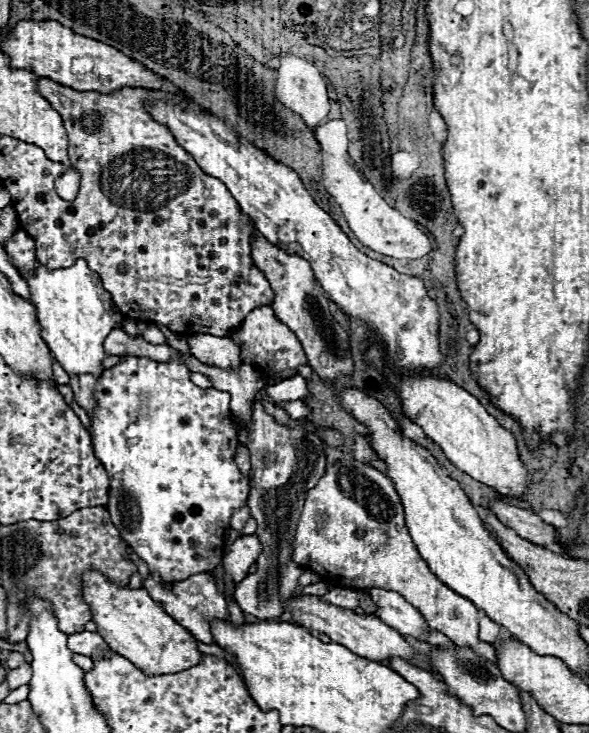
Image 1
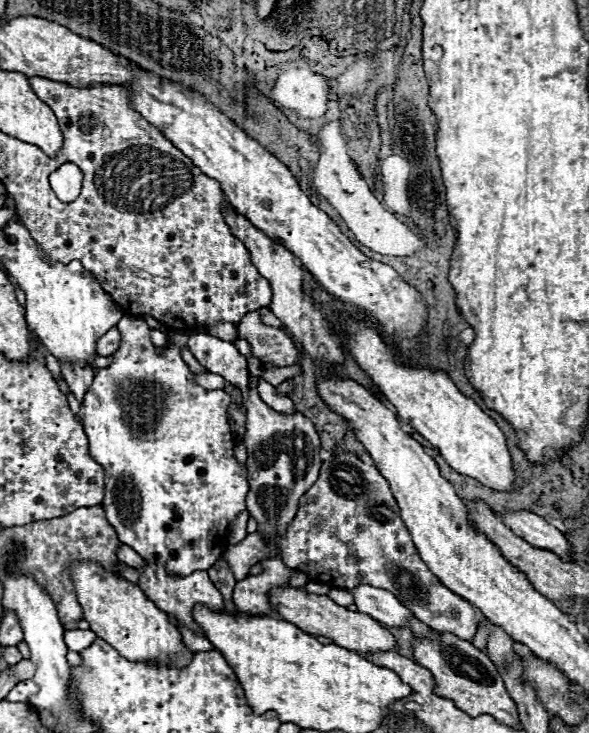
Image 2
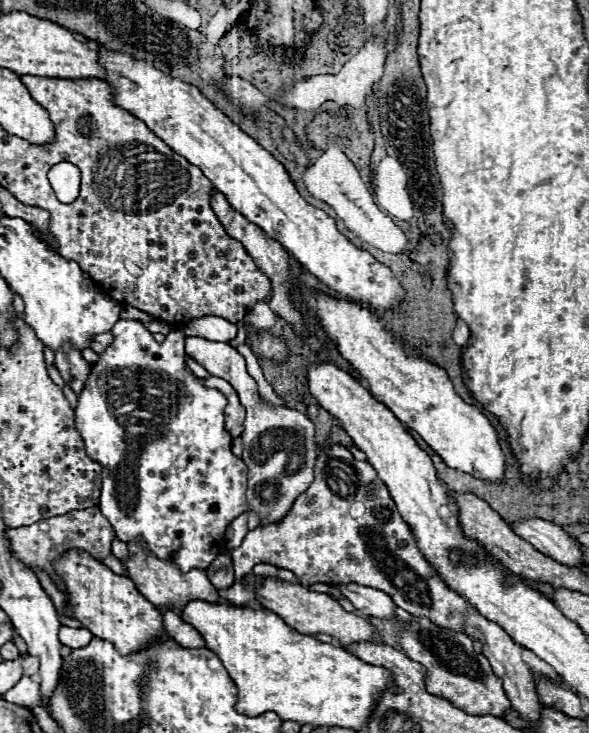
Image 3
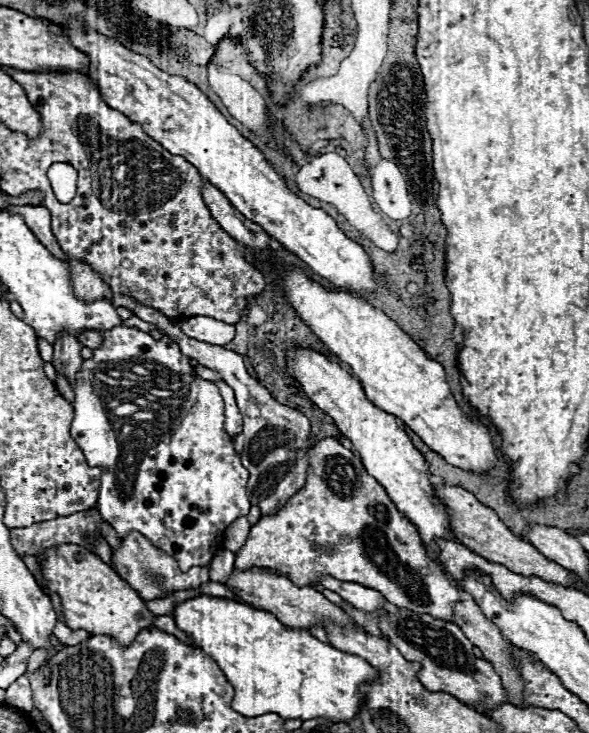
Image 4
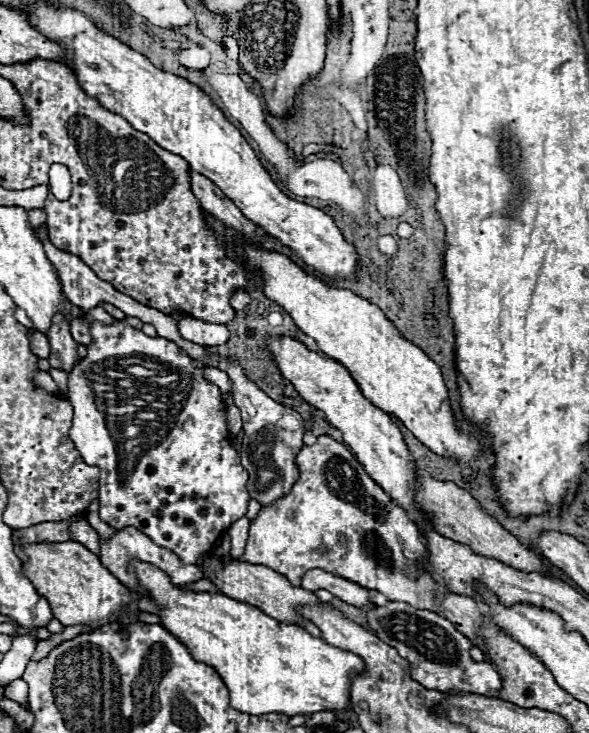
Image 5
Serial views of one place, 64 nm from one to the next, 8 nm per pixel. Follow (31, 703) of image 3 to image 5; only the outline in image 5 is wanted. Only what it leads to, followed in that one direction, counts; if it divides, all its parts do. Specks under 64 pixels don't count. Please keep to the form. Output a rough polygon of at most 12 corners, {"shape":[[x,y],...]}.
{"shape":[[22,678],[6,686],[6,698],[24,704],[28,684]]}

